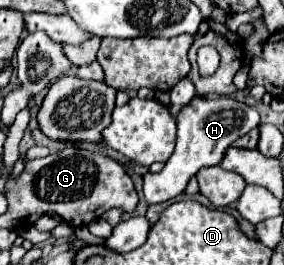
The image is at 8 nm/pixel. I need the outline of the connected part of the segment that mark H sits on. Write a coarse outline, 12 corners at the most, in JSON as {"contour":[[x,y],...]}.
{"contour":[[232,97],[196,99],[160,173],[144,175],[146,203],[180,195],[200,167],[260,115]]}

